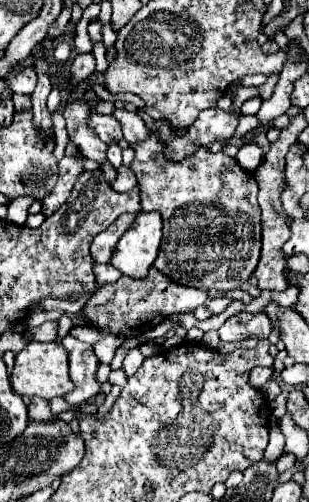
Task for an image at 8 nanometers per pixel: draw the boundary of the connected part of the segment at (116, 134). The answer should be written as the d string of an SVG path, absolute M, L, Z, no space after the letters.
M93 113L89 119L89 125L97 131L99 139L103 139L103 143L111 145L111 143L119 143L123 139L121 133L121 125L117 123L117 119L113 115L99 115Z

